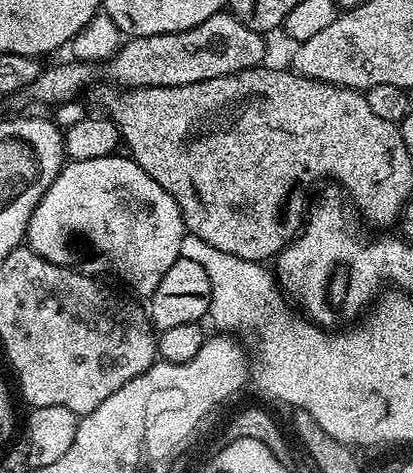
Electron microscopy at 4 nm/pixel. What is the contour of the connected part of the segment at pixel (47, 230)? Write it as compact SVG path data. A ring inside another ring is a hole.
M114 153L107 157L99 157L95 161L66 162L64 166L62 166L60 173L55 177L53 184L47 189L47 193L43 193L43 197L39 201L37 208L31 213L29 227L25 231L25 239L27 240L29 248L32 249L36 255L43 257L47 261L51 261L55 265L80 269L85 273L114 271L114 273L134 291L134 293L132 292L134 296L142 295L142 297L148 297L153 294L155 285L159 285L159 281L163 281L163 273L167 273L167 269L171 269L171 265L175 265L175 261L181 258L181 239L187 232L179 205L175 205L171 193L167 193L167 189L160 187L133 158L126 157L124 154L122 155L123 156L121 156L121 153Z

